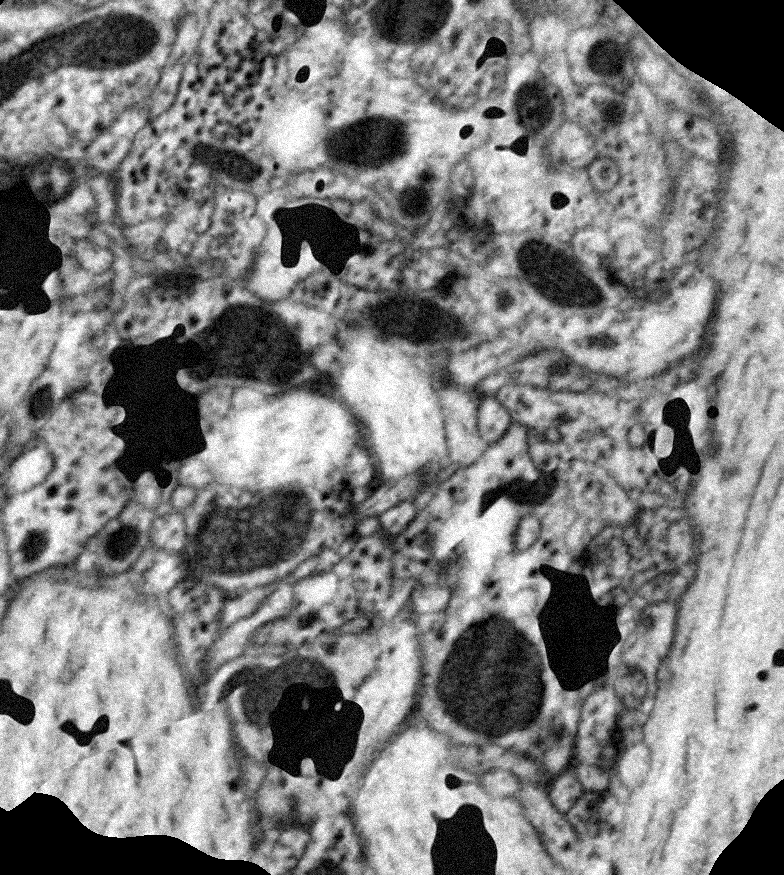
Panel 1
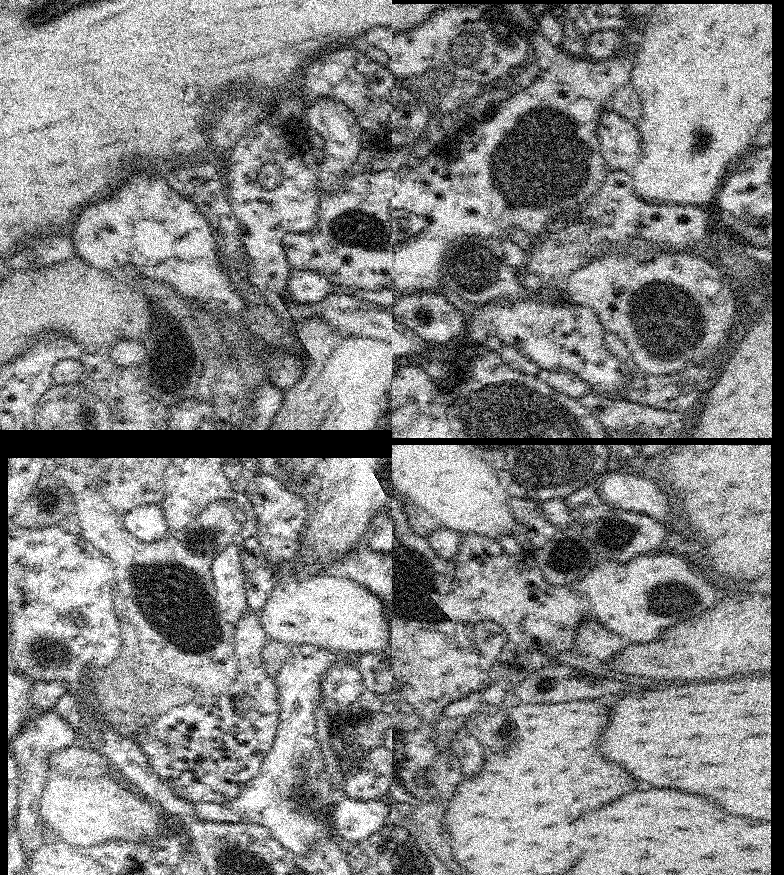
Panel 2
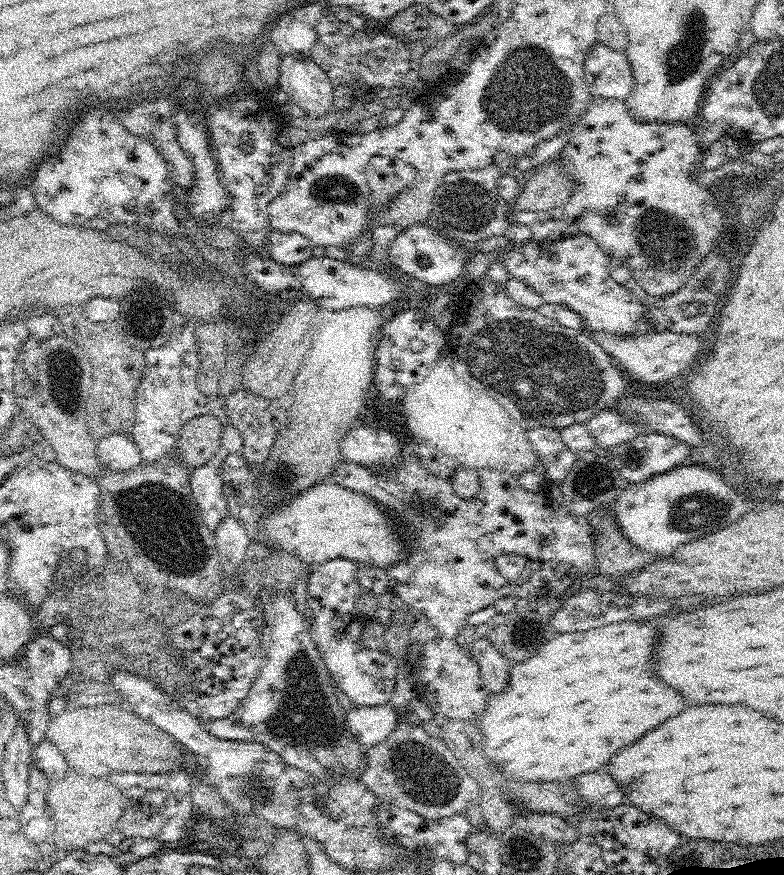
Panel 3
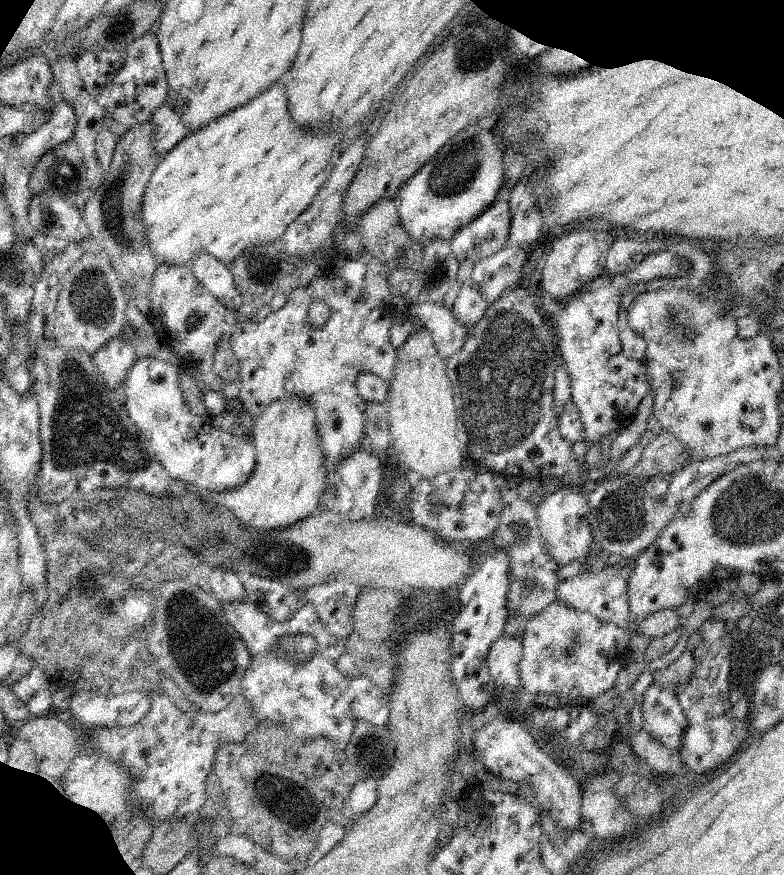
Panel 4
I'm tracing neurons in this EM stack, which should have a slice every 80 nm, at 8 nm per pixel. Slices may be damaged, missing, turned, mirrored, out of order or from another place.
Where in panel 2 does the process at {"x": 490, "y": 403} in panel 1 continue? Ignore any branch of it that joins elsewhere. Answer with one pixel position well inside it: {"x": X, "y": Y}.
{"x": 307, "y": 287}

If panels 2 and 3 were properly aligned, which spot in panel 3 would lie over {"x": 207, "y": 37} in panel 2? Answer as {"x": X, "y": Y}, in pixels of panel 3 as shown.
{"x": 172, "y": 12}

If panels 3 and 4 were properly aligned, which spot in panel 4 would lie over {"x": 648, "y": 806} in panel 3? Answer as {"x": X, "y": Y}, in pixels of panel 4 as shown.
{"x": 164, "y": 84}

